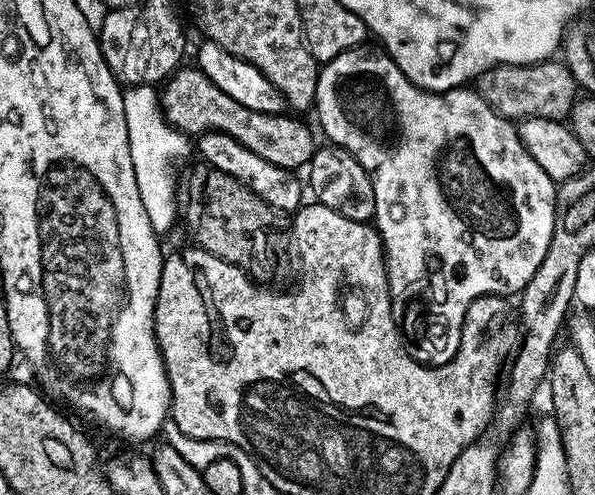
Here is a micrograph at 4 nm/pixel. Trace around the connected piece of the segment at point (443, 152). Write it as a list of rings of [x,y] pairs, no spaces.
[[[368,46],[352,47],[350,51],[339,53],[330,63],[320,68],[317,76],[317,102],[315,112],[321,127],[330,144],[344,147],[350,155],[357,158],[357,164],[365,171],[371,165],[375,169],[375,159],[385,159],[393,165],[393,179],[376,179],[373,183],[375,193],[375,213],[373,219],[378,231],[381,232],[381,245],[385,248],[385,271],[389,274],[389,298],[394,304],[405,303],[406,323],[403,331],[406,336],[418,334],[419,324],[426,323],[429,331],[437,335],[440,331],[453,339],[453,335],[461,335],[460,323],[465,319],[465,310],[484,295],[499,295],[502,297],[516,296],[531,277],[535,277],[535,269],[539,269],[539,261],[543,261],[543,253],[547,253],[547,245],[551,245],[551,233],[555,225],[555,201],[557,187],[553,179],[535,165],[531,153],[521,144],[516,126],[510,120],[504,119],[498,111],[492,111],[478,95],[476,90],[468,86],[454,87],[452,91],[425,91],[416,87],[395,65],[395,61],[384,50],[368,51]]]

